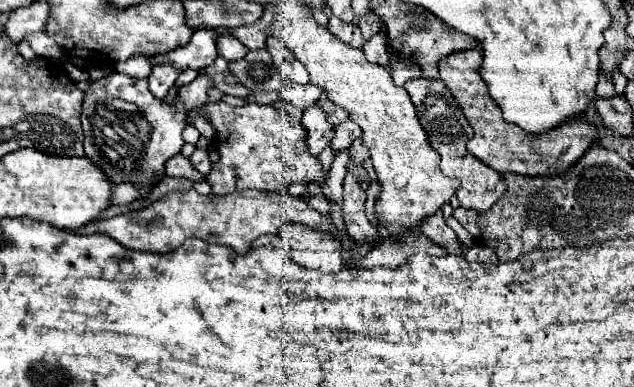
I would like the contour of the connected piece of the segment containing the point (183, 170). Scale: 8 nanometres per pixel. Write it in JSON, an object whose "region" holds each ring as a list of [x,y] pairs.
{"region":[[[176,155],[176,157],[172,157],[172,159],[166,161],[166,175],[170,175],[170,177],[188,177],[188,179],[192,179],[192,181],[204,179],[204,175],[198,173],[198,171],[192,167],[190,159],[186,159],[184,155]]]}

